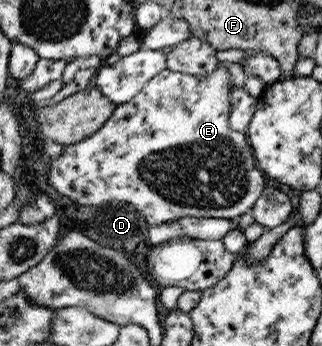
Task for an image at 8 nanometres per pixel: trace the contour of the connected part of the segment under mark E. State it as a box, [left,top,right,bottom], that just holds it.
[49,63,265,227]

